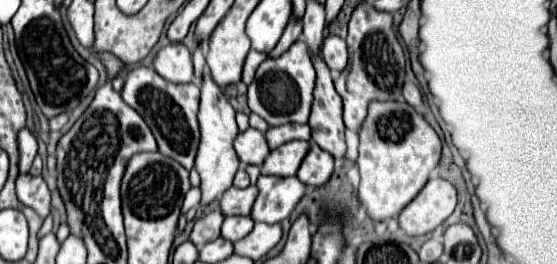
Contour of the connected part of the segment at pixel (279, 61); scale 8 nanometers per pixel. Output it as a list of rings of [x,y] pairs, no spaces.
[[[297,40],[283,56],[265,60],[259,66],[257,76],[247,92],[247,104],[251,112],[265,118],[269,126],[281,126],[287,122],[305,124],[311,110],[313,86],[315,86],[315,70],[309,58],[309,50],[301,40]]]

